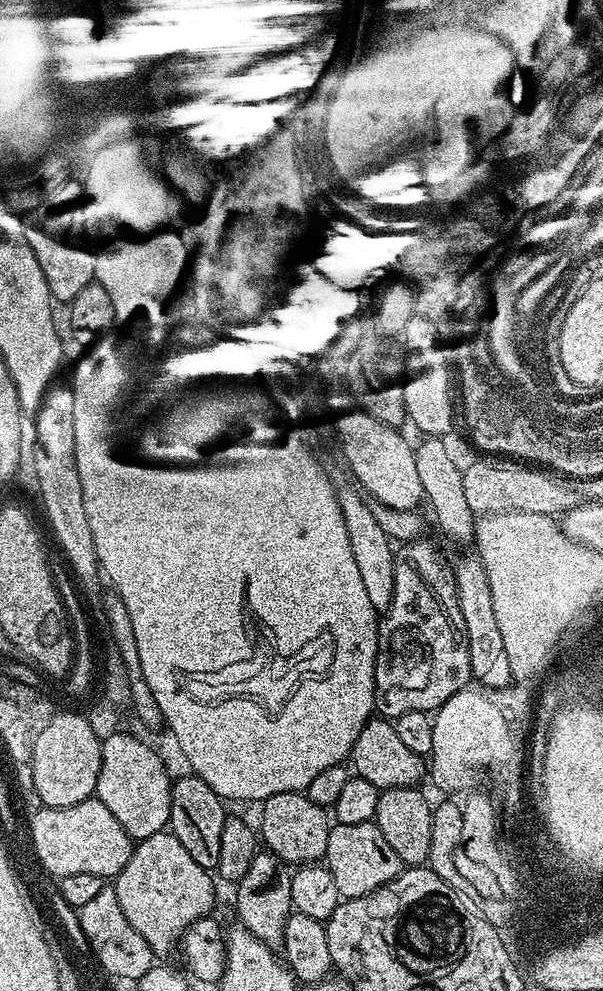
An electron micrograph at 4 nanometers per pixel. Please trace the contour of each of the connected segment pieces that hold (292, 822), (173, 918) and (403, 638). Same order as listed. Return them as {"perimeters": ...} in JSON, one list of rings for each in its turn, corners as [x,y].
{"perimeters":[[[[304,792],[274,794],[262,802],[258,836],[263,847],[275,853],[289,866],[303,866],[323,861],[326,838],[330,827],[329,813],[312,801]]],[[[165,830],[139,841],[133,847],[130,862],[114,878],[114,887],[122,912],[130,924],[152,947],[157,957],[177,951],[184,932],[194,922],[209,915],[216,904],[216,888],[212,885],[213,873],[198,866],[194,858],[171,831]]],[[[428,538],[411,540],[399,549],[396,565],[394,566],[394,598],[390,602],[387,612],[383,613],[379,621],[380,637],[378,638],[379,654],[376,655],[376,707],[375,711],[384,718],[395,718],[402,714],[410,714],[410,710],[418,710],[429,714],[435,713],[437,708],[466,687],[472,680],[472,670],[470,664],[470,646],[466,636],[466,622],[462,622],[462,606],[458,606],[458,590],[456,589],[456,579],[452,573],[452,564],[447,560]]]]}

